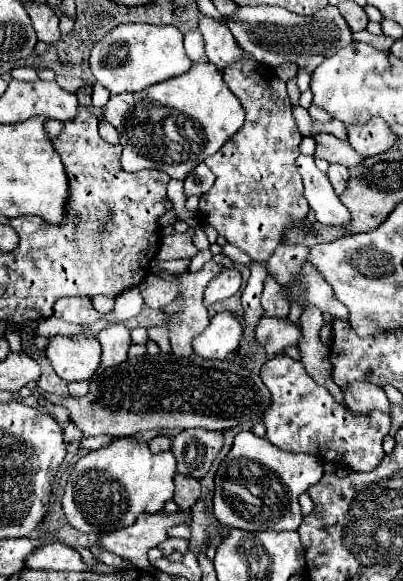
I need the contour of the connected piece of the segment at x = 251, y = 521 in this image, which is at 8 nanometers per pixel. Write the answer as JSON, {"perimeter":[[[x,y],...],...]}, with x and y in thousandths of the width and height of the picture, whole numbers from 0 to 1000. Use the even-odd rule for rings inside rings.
{"perimeter":[[[593,744],[578,771],[548,795],[533,816],[529,881],[563,909],[593,912],[737,912],[752,898],[737,857],[801,819],[801,799],[767,781],[727,781],[682,771],[667,757],[628,744]],[[663,843],[663,905],[658,905],[658,854]]]}

